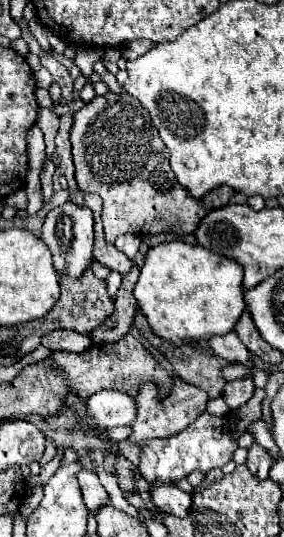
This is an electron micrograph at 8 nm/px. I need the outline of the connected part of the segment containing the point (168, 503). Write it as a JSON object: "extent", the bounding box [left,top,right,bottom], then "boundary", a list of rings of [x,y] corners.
{"extent":[150,482,192,518],"boundary":[[[162,482],[152,484],[150,494],[154,504],[172,516],[186,518],[192,510],[192,494],[180,490],[178,486],[162,486]]]}

